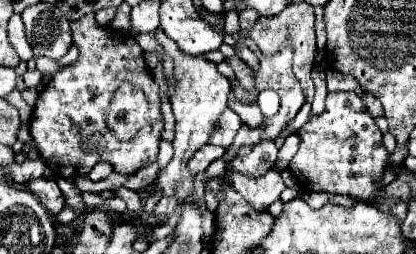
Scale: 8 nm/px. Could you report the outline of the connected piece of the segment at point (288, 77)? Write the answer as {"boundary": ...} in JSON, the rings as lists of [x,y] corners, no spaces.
{"boundary":[[[284,47],[274,57],[260,55],[260,69],[252,71],[252,75],[256,91],[274,89],[280,95],[280,111],[268,119],[268,123],[260,125],[262,139],[276,139],[304,103],[300,81],[292,71],[292,49]]]}

